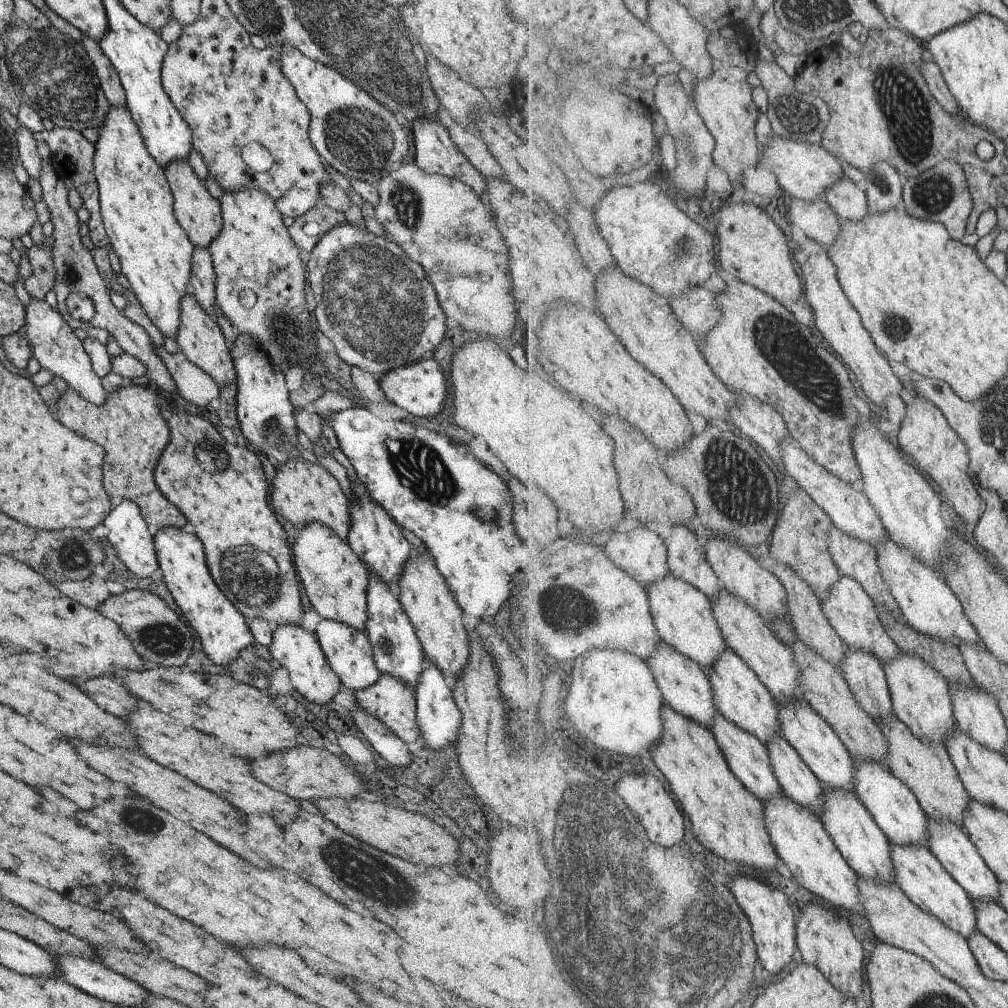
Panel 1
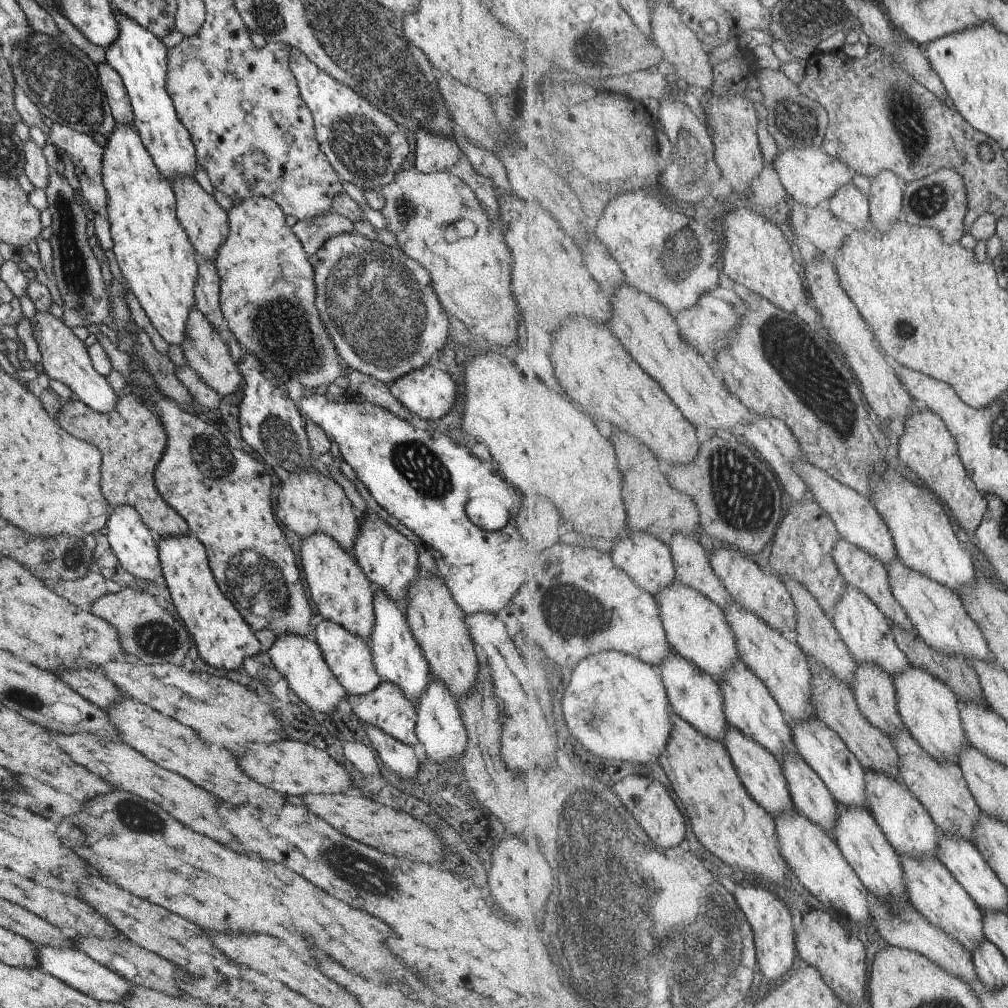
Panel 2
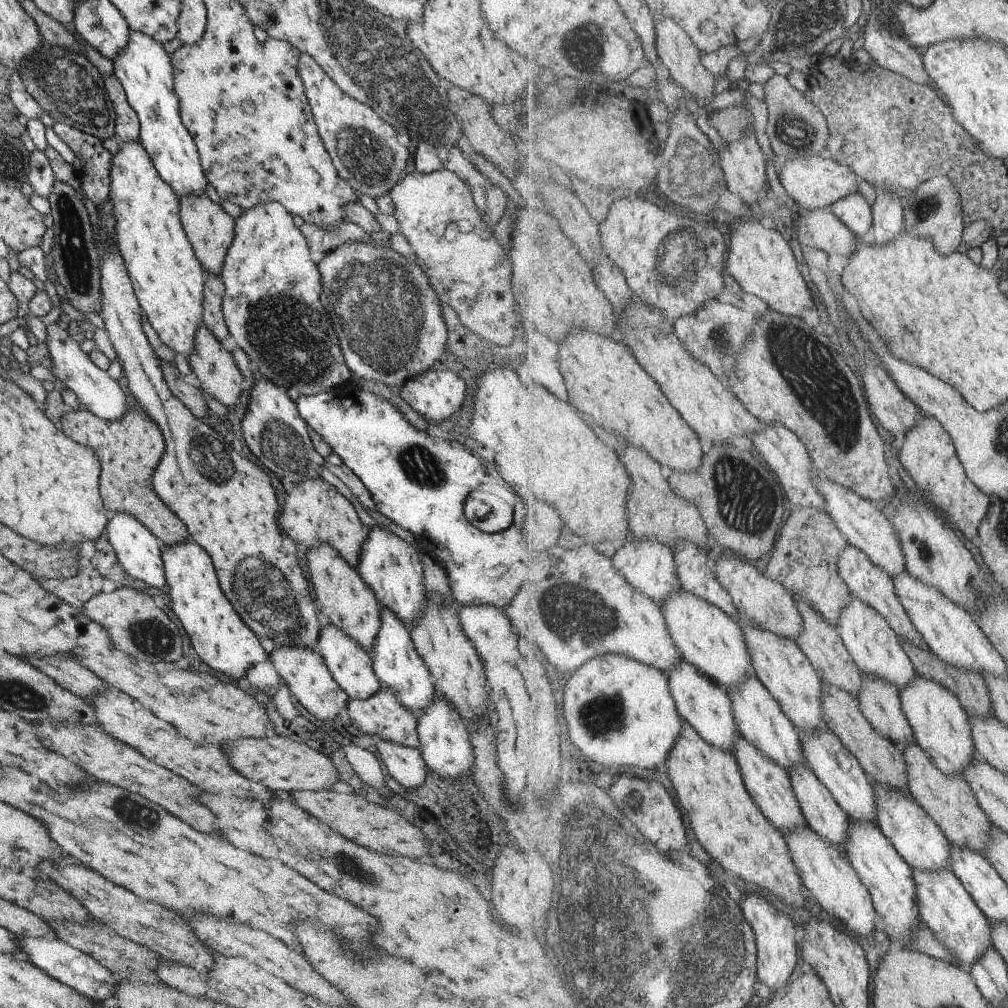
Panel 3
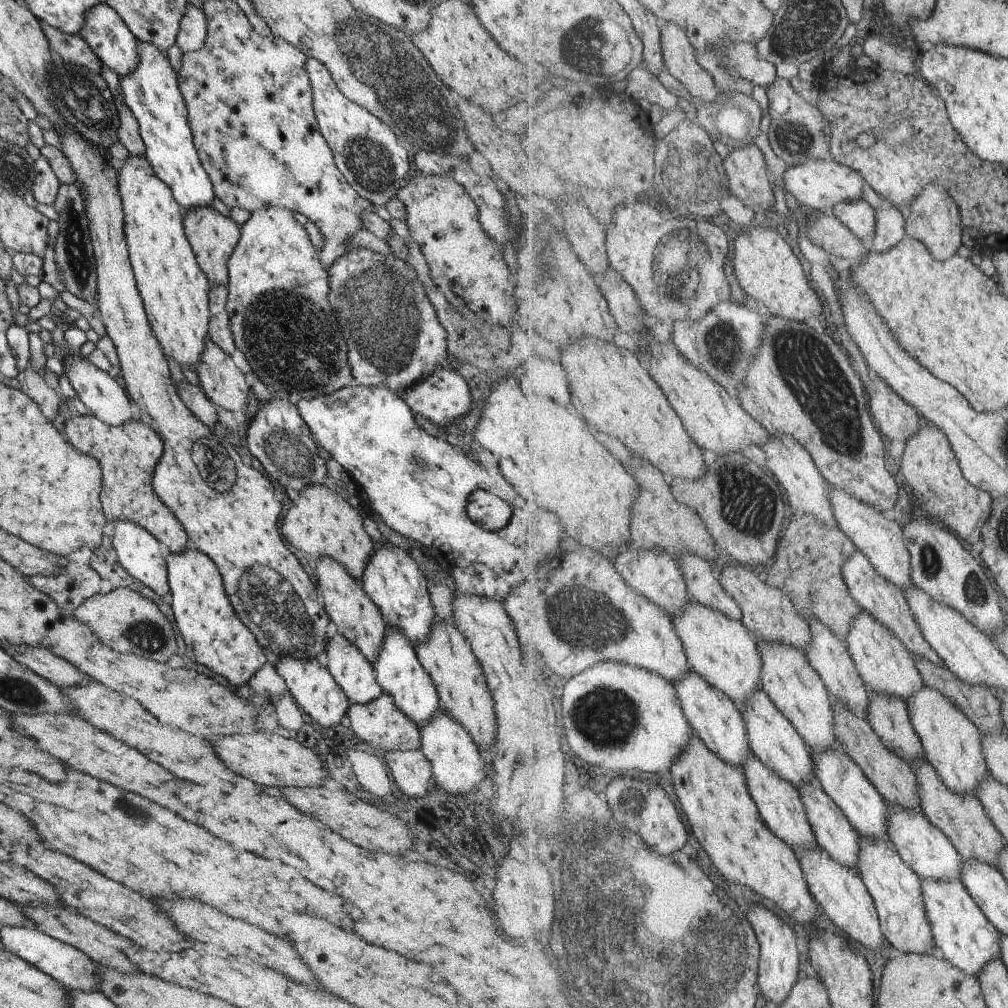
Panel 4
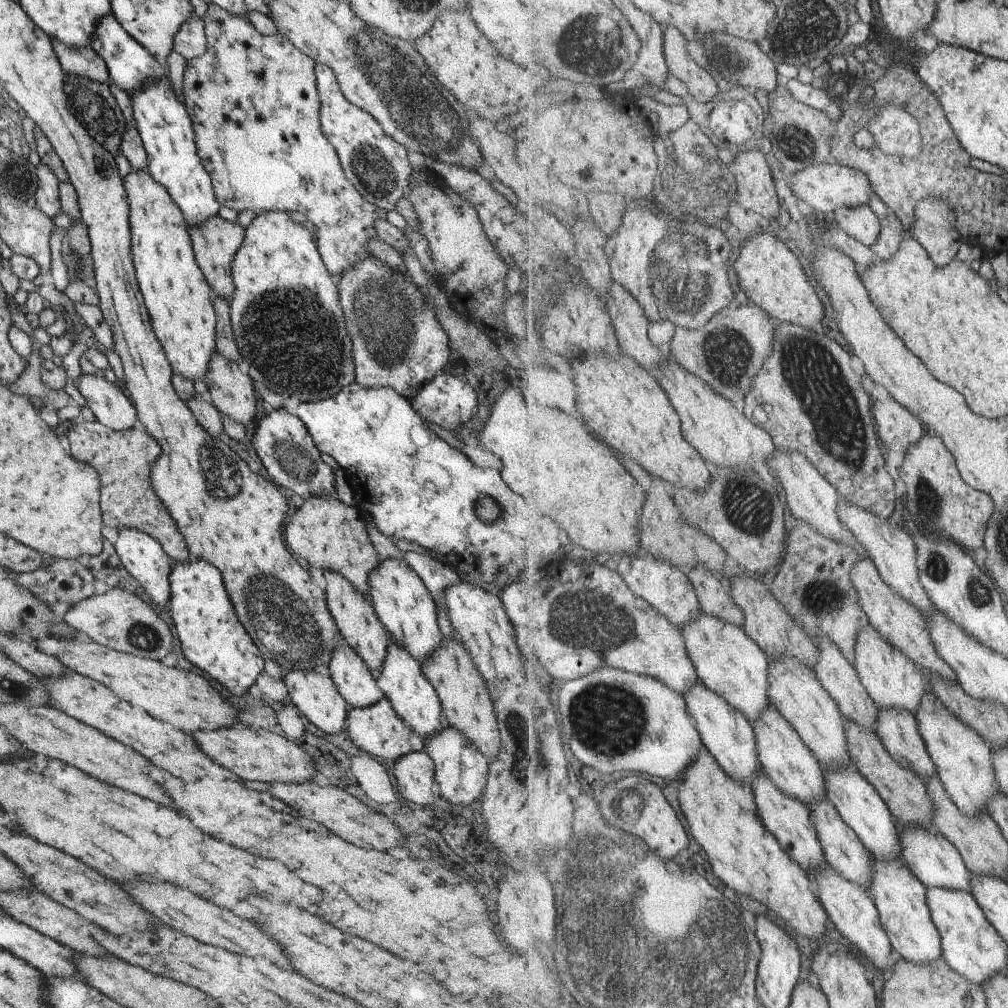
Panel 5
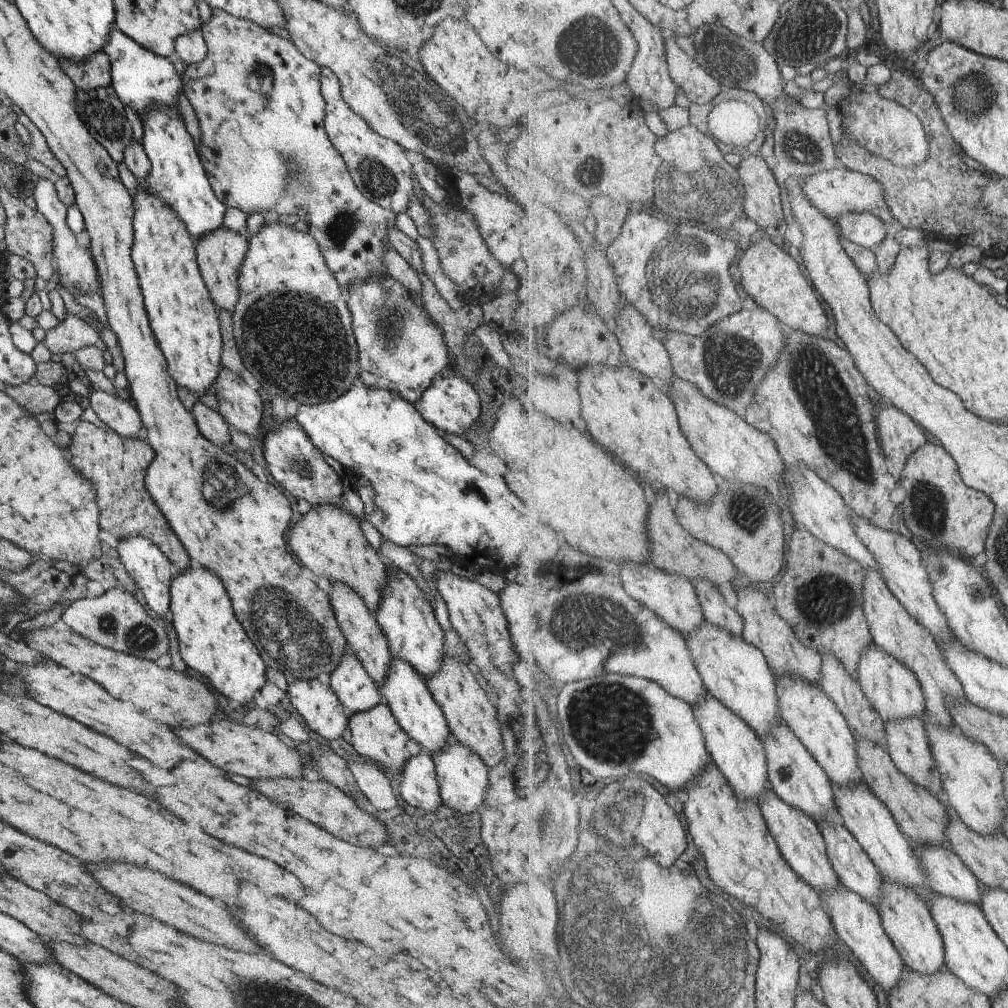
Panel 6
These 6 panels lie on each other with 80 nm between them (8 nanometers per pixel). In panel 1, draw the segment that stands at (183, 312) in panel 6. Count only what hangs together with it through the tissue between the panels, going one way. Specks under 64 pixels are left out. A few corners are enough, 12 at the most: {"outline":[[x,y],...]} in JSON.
{"outline":[[123,106],[93,176],[120,274],[175,338],[193,246]]}

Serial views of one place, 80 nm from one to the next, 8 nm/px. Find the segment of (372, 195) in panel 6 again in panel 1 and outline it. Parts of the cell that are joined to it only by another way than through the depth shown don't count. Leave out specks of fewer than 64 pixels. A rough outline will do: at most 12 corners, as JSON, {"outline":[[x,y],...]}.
{"outline":[[281,45],[279,68],[327,166],[373,186],[405,130],[333,68]]}

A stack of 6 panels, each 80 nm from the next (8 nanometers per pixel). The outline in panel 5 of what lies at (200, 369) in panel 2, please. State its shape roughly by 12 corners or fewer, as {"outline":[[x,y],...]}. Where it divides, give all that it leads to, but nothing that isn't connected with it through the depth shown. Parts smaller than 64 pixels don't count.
{"outline":[[211,353],[202,379],[221,415],[246,426],[256,385]]}

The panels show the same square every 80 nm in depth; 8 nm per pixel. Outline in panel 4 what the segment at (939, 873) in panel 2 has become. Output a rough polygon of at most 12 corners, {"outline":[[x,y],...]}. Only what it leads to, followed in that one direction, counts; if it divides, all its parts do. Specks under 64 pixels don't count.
{"outline":[[923,879],[940,955],[978,976],[1000,930],[959,879]]}

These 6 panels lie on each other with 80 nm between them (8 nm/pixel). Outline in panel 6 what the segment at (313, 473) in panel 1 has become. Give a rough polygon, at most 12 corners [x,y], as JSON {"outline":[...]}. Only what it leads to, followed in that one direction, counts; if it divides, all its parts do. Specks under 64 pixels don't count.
{"outline":[[316,502],[289,528],[305,568],[374,614],[387,569],[349,510]]}

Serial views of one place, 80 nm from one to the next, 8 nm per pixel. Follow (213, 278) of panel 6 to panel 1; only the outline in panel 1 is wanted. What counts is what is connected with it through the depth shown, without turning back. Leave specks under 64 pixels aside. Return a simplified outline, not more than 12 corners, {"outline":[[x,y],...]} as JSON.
{"outline":[[186,160],[163,170],[175,221],[207,250],[221,230],[221,204]]}

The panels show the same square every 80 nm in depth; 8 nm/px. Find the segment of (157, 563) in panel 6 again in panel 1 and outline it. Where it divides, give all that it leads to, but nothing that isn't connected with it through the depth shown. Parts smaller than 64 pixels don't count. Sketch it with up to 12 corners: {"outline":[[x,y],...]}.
{"outline":[[121,500],[102,522],[118,560],[155,577],[153,538],[139,508]]}

